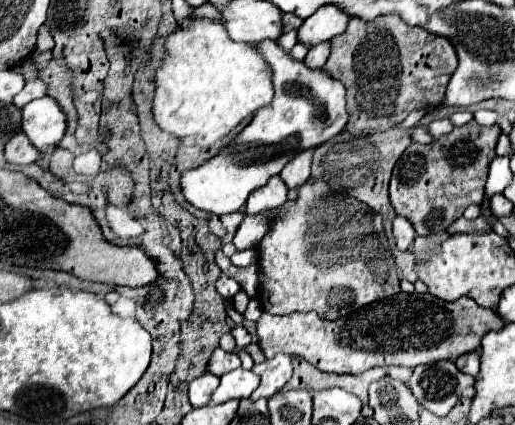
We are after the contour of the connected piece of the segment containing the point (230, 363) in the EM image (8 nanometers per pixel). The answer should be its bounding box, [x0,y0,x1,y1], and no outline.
[208,349,240,377]

